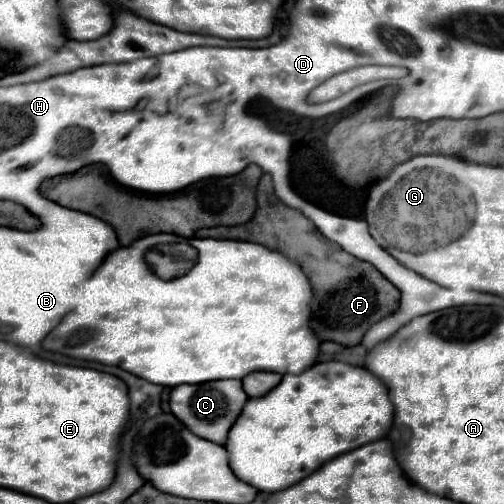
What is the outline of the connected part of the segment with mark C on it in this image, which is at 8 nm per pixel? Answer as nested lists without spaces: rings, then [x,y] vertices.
[[[214,380],[212,384],[180,384],[180,388],[172,388],[170,392],[170,410],[196,436],[216,444],[224,444],[228,430],[232,428],[246,400],[248,396],[242,388],[242,380]]]

